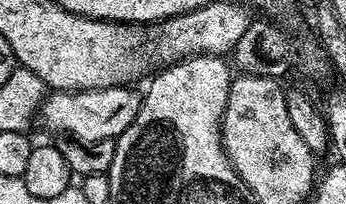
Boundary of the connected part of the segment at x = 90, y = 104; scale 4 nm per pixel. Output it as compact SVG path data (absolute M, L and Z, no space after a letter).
M133 87L97 88L83 92L51 91L42 102L40 120L46 123L50 132L62 132L63 137L73 137L86 144L101 140L117 141L118 137L132 126L136 114L142 105L142 96L133 92Z

